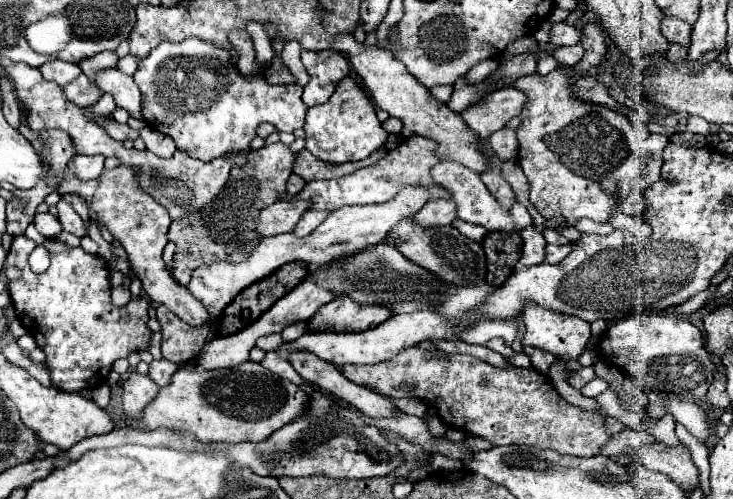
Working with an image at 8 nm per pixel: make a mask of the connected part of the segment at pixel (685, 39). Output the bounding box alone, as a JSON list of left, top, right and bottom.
[662,16,692,48]

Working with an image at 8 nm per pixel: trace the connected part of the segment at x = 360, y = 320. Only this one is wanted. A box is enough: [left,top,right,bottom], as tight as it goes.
[308,298,392,332]

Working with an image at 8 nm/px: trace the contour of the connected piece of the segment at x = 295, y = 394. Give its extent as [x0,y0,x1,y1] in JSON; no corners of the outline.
[128,360,308,444]

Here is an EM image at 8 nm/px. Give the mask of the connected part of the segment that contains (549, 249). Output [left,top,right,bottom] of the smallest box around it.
[546,244,574,264]

